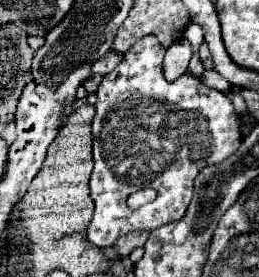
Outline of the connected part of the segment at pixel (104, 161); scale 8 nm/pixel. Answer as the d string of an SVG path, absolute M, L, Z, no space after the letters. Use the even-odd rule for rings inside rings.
M145 35L127 53L119 67L103 77L97 89L95 119L93 119L93 159L95 169L91 173L91 199L95 203L95 213L87 225L87 239L97 247L111 247L117 237L131 231L153 231L165 223L177 221L185 215L193 181L205 165L215 161L225 161L241 145L241 119L233 109L227 95L201 83L199 77L183 73L175 81L167 81L163 75L163 55L165 47L155 35ZM139 189L157 189L157 203L143 205L137 211L129 209L127 197Z

